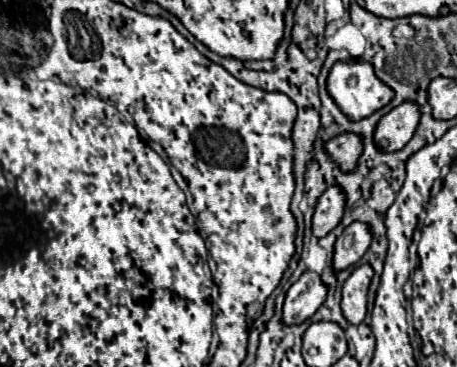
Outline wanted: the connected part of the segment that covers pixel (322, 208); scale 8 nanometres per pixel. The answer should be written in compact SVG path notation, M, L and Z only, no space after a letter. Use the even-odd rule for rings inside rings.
M331 185L317 201L317 209L313 215L313 235L315 237L325 237L331 233L343 219L345 211L345 191L339 185Z

